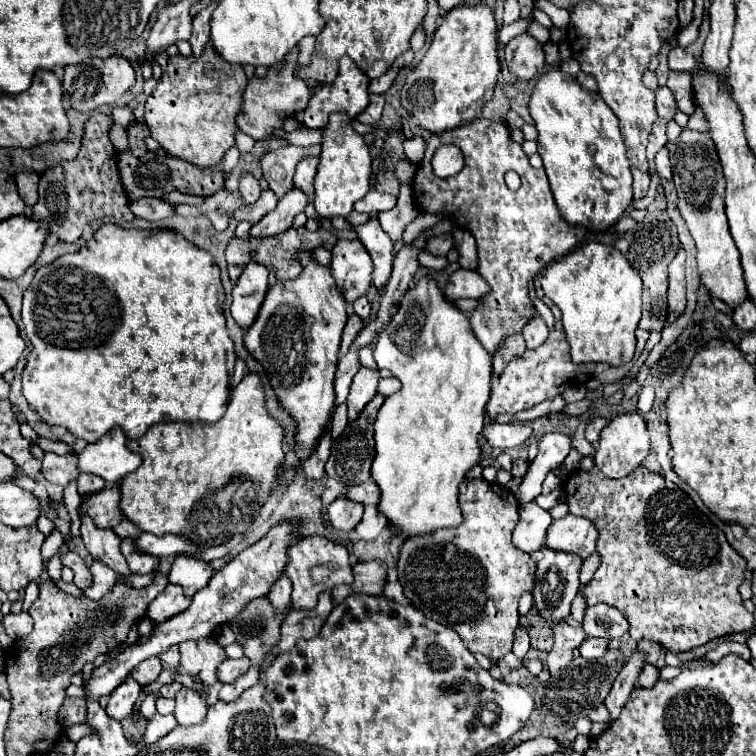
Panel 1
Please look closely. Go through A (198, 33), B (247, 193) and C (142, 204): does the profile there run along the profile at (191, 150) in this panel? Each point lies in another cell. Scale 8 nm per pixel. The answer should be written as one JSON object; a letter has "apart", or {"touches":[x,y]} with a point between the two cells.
{"A":{"touches":[202,51]},"B":"apart","C":"apart"}

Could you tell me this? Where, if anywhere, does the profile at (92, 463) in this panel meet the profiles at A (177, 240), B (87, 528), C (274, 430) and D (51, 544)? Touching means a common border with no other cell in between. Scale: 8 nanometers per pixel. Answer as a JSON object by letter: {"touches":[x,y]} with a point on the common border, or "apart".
{"A":{"touches":[109,430]},"B":"apart","C":{"touches":[134,452]},"D":"apart"}

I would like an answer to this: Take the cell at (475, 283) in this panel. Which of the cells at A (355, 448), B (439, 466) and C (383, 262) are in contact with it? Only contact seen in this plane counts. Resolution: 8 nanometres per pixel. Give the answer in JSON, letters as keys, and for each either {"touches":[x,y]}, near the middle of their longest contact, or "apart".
{"A":"apart","B":{"touches":[446,297]},"C":"apart"}

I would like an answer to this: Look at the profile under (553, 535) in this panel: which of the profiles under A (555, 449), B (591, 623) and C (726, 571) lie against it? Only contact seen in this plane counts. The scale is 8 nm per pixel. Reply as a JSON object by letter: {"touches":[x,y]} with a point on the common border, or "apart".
{"A":"apart","B":"apart","C":{"touches":[592,522]}}

